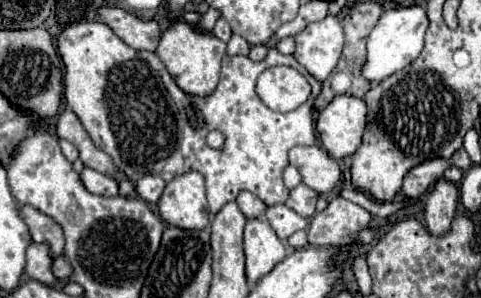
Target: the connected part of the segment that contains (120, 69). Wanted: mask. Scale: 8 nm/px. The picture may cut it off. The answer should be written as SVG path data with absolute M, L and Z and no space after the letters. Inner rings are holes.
M82 21L66 27L58 35L58 53L66 65L66 103L78 115L96 147L108 151L114 165L132 183L148 173L161 173L162 178L169 182L190 169L198 169L206 179L212 215L216 215L226 203L234 201L244 189L258 195L266 205L284 203L288 199L288 189L282 183L282 171L288 165L288 151L294 145L318 143L314 133L312 105L322 83L318 83L292 55L282 55L276 49L270 49L262 63L254 63L242 55L226 55L222 59L220 83L208 97L186 95L172 81L166 69L162 69L160 79L160 73L150 69L140 57L140 51L128 47L102 21ZM276 65L294 67L312 85L308 101L288 113L270 111L256 93L258 75ZM170 99L178 107L170 107ZM212 129L226 135L222 151L206 145L206 135ZM168 137L176 137L176 143L170 143Z

